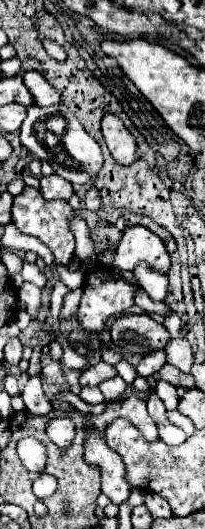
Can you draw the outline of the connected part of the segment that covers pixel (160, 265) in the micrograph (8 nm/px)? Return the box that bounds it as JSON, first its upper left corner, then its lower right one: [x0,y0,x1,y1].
[114,226,170,272]

